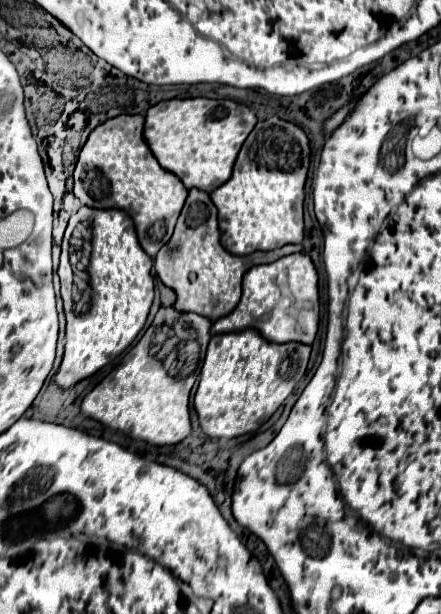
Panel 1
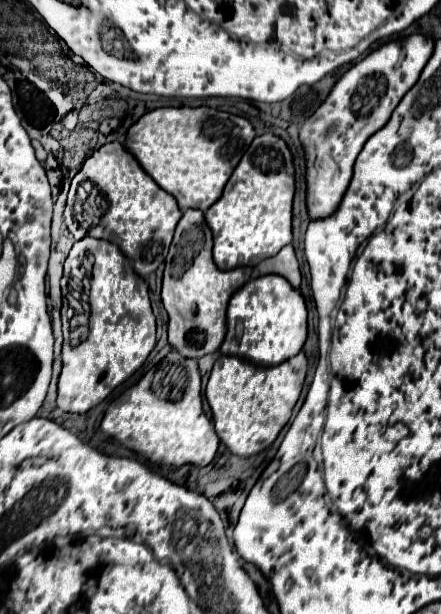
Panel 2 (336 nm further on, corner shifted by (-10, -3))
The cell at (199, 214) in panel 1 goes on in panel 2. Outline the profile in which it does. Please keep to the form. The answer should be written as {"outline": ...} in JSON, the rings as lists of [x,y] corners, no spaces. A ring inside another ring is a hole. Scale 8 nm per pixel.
{"outline":[[[188,209],[184,211],[170,253],[166,257],[164,281],[162,281],[162,305],[168,311],[168,343],[180,351],[184,357],[200,359],[208,353],[220,349],[226,335],[226,309],[232,293],[254,277],[276,273],[286,277],[294,287],[300,287],[300,269],[294,255],[294,247],[284,247],[278,255],[264,259],[256,267],[236,267],[232,271],[222,271],[212,259],[212,229],[204,221],[204,211]]]}

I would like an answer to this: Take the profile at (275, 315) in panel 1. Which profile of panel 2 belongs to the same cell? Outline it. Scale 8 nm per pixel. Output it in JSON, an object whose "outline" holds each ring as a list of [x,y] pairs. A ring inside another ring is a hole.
{"outline":[[[262,275],[262,277],[248,281],[244,287],[240,287],[232,295],[230,307],[228,307],[228,333],[224,337],[220,353],[236,355],[236,357],[240,355],[242,359],[250,363],[270,367],[270,365],[278,365],[294,357],[296,353],[300,353],[306,343],[306,335],[308,335],[308,311],[306,311],[306,301],[304,301],[302,291],[292,287],[290,281],[280,275]]]}

